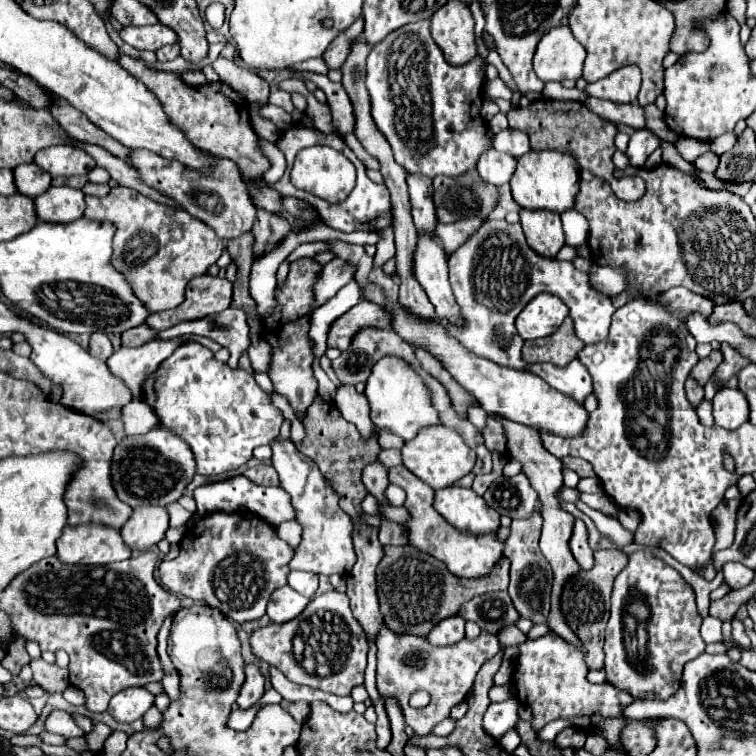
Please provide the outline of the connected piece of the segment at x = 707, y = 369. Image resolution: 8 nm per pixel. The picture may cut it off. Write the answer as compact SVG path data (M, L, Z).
M712 351L710 355L712 355L712 357L700 359L700 361L696 363L696 367L692 369L692 377L694 377L700 385L704 385L704 383L710 379L710 375L716 371L716 367L718 367L720 361L722 361L722 353L720 353L720 351Z

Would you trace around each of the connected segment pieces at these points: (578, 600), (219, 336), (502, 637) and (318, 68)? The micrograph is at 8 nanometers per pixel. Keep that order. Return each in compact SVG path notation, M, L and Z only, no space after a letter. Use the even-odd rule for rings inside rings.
M602 549L594 553L594 567L590 571L580 569L574 577L570 577L564 585L564 591L560 595L560 609L568 623L568 627L576 633L582 647L586 649L586 665L590 669L602 669L604 665L604 627L608 623L610 615L610 593L612 593L612 581L616 575L626 567L628 555L618 549Z
M226 309L222 313L216 313L214 317L208 315L202 321L178 323L166 331L160 331L158 339L172 339L178 335L198 333L198 331L200 331L200 335L206 335L206 337L222 343L222 347L228 349L230 358L227 363L232 369L238 367L240 355L244 355L252 343L250 341L250 327L246 323L244 311L234 311L234 309ZM214 319L218 319L218 321L214 321Z
M512 625L512 627L504 627L504 631L498 633L498 641L500 641L502 647L520 645L520 643L526 641L526 635L524 635L516 625Z
M310 59L310 61L304 61L304 63L294 65L292 69L312 71L312 73L326 73L326 71L328 71L328 65L326 65L326 61L324 61L324 59Z

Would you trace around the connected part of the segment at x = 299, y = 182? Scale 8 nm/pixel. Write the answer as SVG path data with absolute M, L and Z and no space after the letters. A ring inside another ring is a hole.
M316 145L304 148L296 155L294 167L290 171L290 181L302 191L318 195L330 203L340 203L352 193L355 187L356 169L342 153L326 145Z

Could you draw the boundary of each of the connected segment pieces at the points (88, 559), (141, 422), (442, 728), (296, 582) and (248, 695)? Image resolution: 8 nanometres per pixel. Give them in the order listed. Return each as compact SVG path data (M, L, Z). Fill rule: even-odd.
M76 525L66 527L56 541L58 559L64 563L106 565L124 561L132 555L128 545L120 539L120 531L108 525Z
M136 399L126 405L126 415L120 415L127 436L148 433L154 425L158 425L158 417L150 409L150 405L142 399Z
M448 717L441 721L434 729L432 730L432 734L438 736L448 736L456 727L457 720Z
M290 571L288 585L304 597L314 597L314 593L318 589L318 575L312 575L306 571Z
M248 663L246 665L246 683L240 691L240 697L238 697L238 705L240 709L248 709L252 707L260 697L264 695L264 675L260 671L258 665L252 665Z

